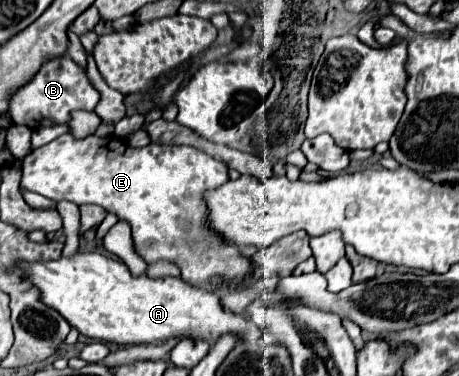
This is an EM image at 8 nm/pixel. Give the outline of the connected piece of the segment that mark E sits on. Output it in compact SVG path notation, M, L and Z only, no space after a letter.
M62 134L56 140L34 148L24 158L24 172L22 172L22 186L30 192L38 192L54 202L70 200L74 204L98 204L106 212L116 214L124 222L130 224L134 232L134 250L148 262L154 264L158 260L172 262L180 268L180 276L184 282L194 286L208 286L212 278L222 278L222 292L236 292L250 284L250 278L256 272L254 262L242 256L238 246L230 246L220 234L214 234L206 224L206 202L204 192L222 186L228 180L228 166L210 158L210 154L202 150L194 150L190 146L170 146L170 144L154 144L134 148L124 140L114 136L86 136L74 138L72 134Z

